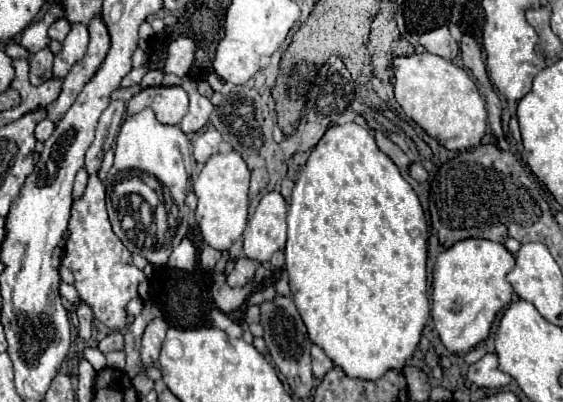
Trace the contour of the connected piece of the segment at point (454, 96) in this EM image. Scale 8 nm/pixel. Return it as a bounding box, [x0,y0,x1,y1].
[394,54,486,150]

